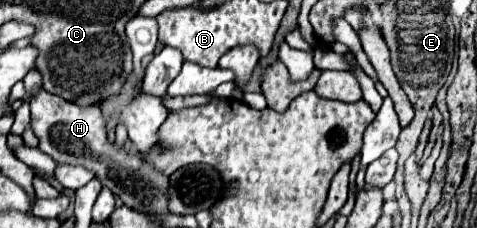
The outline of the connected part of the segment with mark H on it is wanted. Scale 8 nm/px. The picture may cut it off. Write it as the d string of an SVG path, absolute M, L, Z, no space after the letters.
M38 88L36 94L30 96L30 110L32 110L32 130L38 136L38 148L52 156L56 162L64 164L78 164L90 168L106 188L122 198L126 206L142 212L166 212L168 208L168 176L156 172L148 166L140 154L126 154L124 150L116 150L106 140L106 120L98 106L78 106L76 102L64 100L56 94Z

